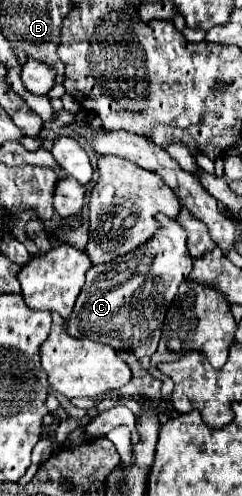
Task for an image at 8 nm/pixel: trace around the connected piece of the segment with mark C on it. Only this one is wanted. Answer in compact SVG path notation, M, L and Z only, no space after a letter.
M159 215L157 221L161 223L161 229L151 241L117 261L93 265L89 269L75 309L67 319L67 331L73 337L109 343L115 351L129 351L139 359L155 353L165 313L177 295L181 281L193 269L193 259L185 245L187 235L181 225L163 215Z

